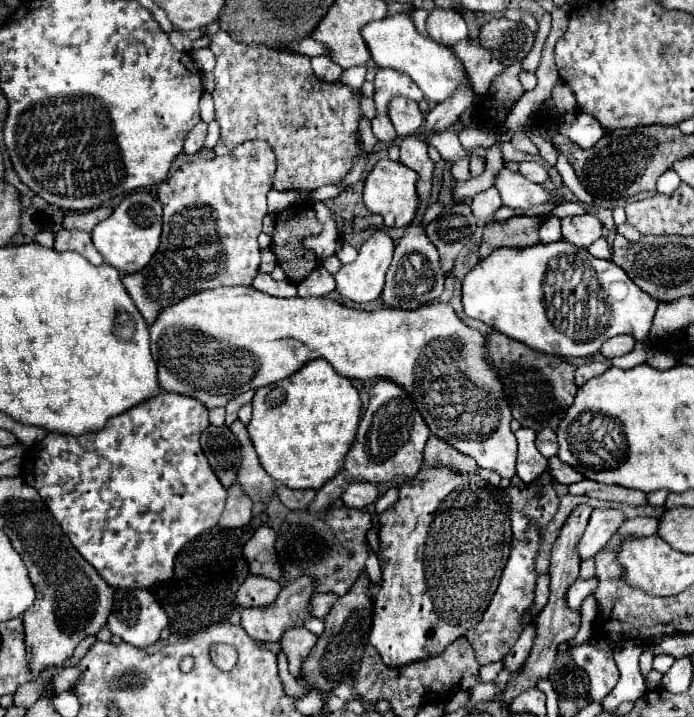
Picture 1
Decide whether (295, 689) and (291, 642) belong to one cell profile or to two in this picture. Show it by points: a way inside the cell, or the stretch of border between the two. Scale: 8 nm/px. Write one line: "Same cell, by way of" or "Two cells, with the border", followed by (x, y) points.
Two cells, with the border (282, 651), (284, 652), (284, 654), (286, 654), (286, 658), (288, 658), (288, 668), (290, 670), (290, 674), (292, 674), (294, 678), (299, 679)

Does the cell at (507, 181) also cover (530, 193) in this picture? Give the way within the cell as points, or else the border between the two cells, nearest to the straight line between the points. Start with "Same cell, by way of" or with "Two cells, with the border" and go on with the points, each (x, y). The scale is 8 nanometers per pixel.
Same cell, by way of (519, 193)

